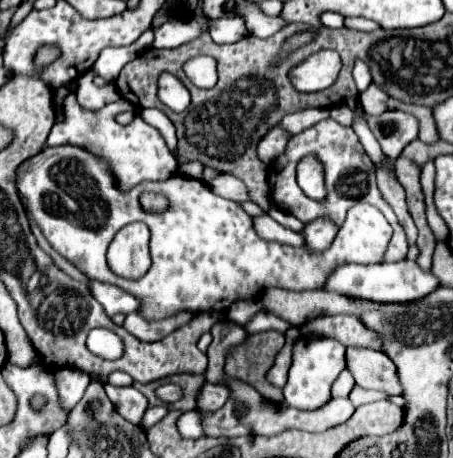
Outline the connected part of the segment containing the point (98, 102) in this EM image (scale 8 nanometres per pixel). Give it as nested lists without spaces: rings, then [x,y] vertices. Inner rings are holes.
[[[89,70],[85,72],[83,76],[79,76],[77,84],[77,102],[81,108],[85,110],[101,110],[103,106],[119,100],[119,92],[115,86],[107,84],[107,86],[95,86],[93,84],[93,78],[95,78],[95,72]]]

